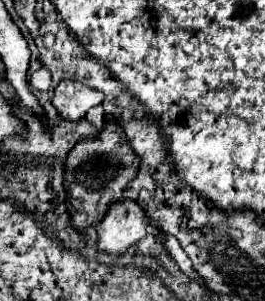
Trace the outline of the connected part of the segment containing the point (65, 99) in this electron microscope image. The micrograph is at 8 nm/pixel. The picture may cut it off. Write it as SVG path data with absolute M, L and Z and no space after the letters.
M60 81L54 89L52 105L64 119L78 121L86 115L88 109L100 105L104 101L104 93L92 87L86 87L78 81Z

